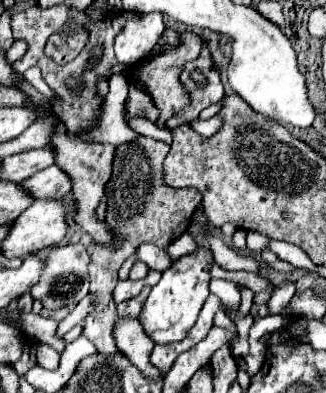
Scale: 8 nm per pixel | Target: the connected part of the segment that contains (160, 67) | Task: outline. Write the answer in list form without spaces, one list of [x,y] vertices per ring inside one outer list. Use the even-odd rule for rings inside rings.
[[[183,32],[183,44],[179,48],[173,48],[161,56],[155,56],[155,58],[135,66],[135,70],[131,70],[131,80],[143,84],[151,92],[155,106],[161,110],[161,120],[157,122],[159,126],[165,126],[165,120],[179,114],[189,104],[189,94],[185,92],[185,88],[181,88],[179,72],[185,66],[185,62],[195,60],[199,56],[199,52],[201,52],[201,38],[193,32]]]

